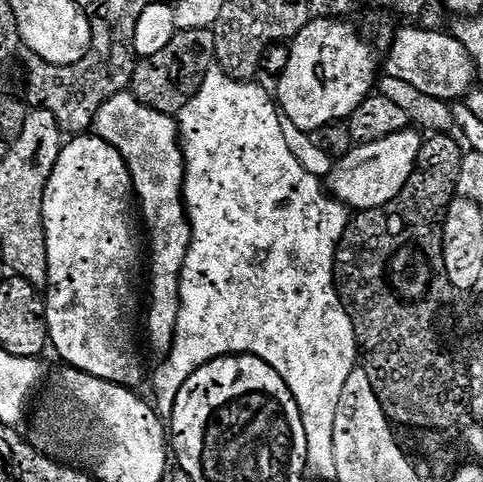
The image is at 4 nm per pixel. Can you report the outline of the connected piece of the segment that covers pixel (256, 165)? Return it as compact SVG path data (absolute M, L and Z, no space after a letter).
M212 70L205 74L205 82L197 90L197 94L180 110L177 123L179 126L179 142L183 145L183 160L187 164L185 182L183 183L183 205L187 207L187 217L191 223L191 245L185 258L185 266L181 270L181 306L177 314L177 330L171 343L171 349L162 357L163 365L155 372L154 407L159 417L170 421L177 394L181 394L181 386L201 370L209 362L222 356L256 356L264 360L289 386L293 398L297 402L297 410L301 410L301 422L305 420L336 420L337 405L341 403L341 390L349 374L357 367L361 353L355 340L355 327L345 310L343 300L335 282L335 254L343 232L347 228L349 209L346 204L330 195L324 181L309 173L297 157L289 150L288 143L281 130L281 109L276 97L271 96L259 85L249 80L234 80L222 70Z

